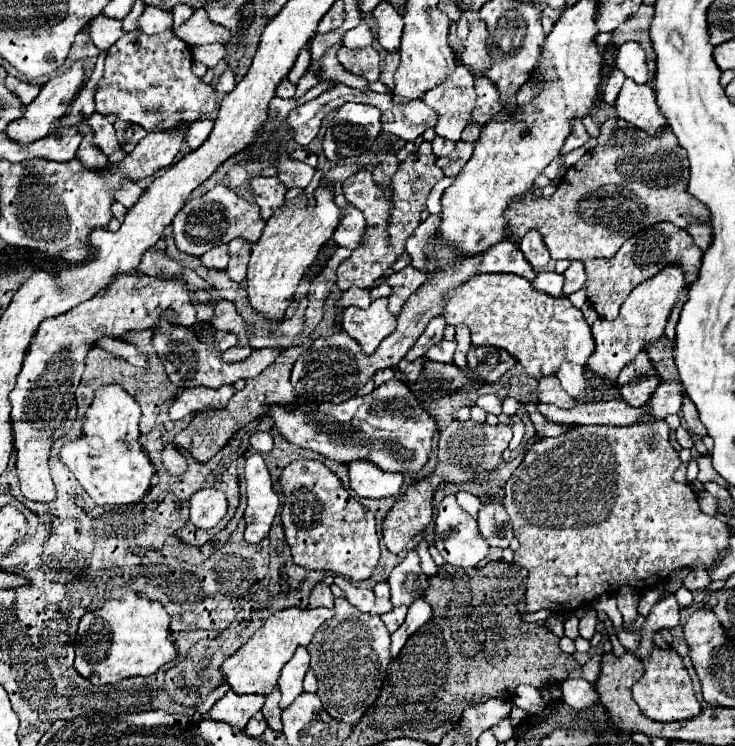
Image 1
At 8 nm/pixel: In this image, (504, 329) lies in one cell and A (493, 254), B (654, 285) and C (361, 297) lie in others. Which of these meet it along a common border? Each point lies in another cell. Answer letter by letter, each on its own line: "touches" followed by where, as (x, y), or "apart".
A: touches (507, 273)
B: touches (594, 345)
C: apart

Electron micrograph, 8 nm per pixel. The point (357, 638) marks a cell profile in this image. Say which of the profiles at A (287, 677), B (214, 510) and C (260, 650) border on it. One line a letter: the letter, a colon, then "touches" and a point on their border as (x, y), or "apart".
A: touches (309, 658)
B: apart
C: touches (320, 626)

